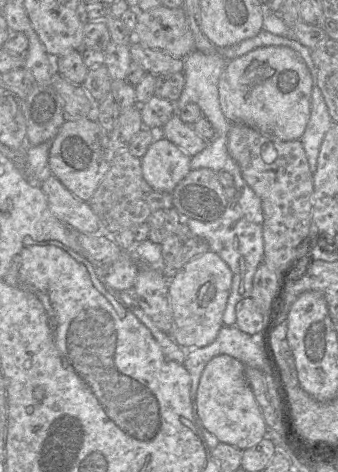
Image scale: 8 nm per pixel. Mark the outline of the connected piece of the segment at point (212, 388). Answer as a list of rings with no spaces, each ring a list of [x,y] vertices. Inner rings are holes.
[[[217,355],[206,364],[199,381],[196,404],[203,426],[220,443],[243,451],[266,437],[267,427],[246,379],[245,365],[230,355]]]

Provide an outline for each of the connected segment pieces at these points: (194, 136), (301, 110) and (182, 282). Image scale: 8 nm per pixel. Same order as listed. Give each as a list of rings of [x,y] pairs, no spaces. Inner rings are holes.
[[[178,113],[161,127],[158,135],[170,140],[190,157],[204,150],[208,143],[194,131],[192,125],[183,122]]]
[[[260,47],[228,61],[218,81],[221,110],[231,124],[244,124],[282,141],[300,140],[310,118],[312,76],[294,50]]]
[[[207,251],[190,260],[168,282],[173,312],[172,339],[183,349],[200,348],[211,344],[223,324],[223,313],[232,285],[232,272],[224,260]]]

